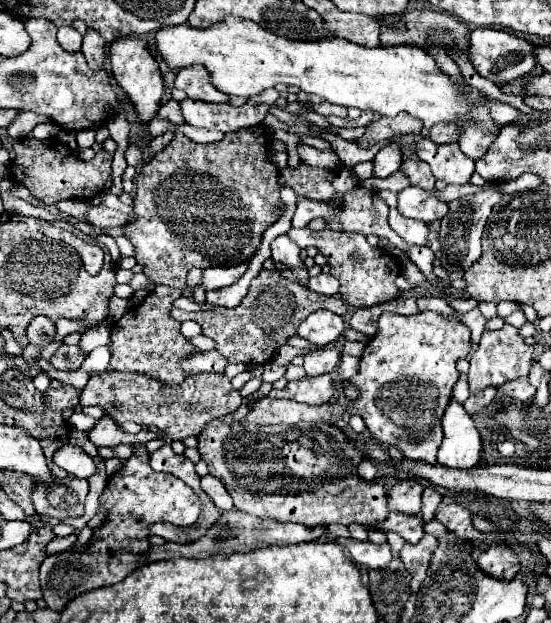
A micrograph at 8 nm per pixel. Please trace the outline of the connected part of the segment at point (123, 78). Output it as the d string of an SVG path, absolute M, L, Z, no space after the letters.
M115 37L109 45L109 57L111 57L111 71L117 83L125 89L131 103L135 105L135 111L139 115L137 121L149 123L157 115L159 101L163 95L163 77L153 53L149 51L149 43L143 37Z

